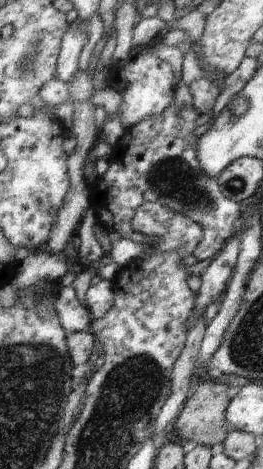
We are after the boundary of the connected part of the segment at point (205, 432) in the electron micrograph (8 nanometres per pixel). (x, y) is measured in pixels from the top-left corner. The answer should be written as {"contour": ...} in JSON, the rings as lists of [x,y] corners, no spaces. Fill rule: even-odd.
{"contour":[[[206,381],[195,388],[190,393],[186,401],[186,408],[182,410],[180,418],[176,420],[176,426],[180,430],[180,434],[186,440],[192,440],[196,444],[207,447],[216,446],[216,444],[224,444],[225,440],[231,432],[237,428],[227,419],[227,408],[231,403],[228,396],[228,386],[224,383]]]}

